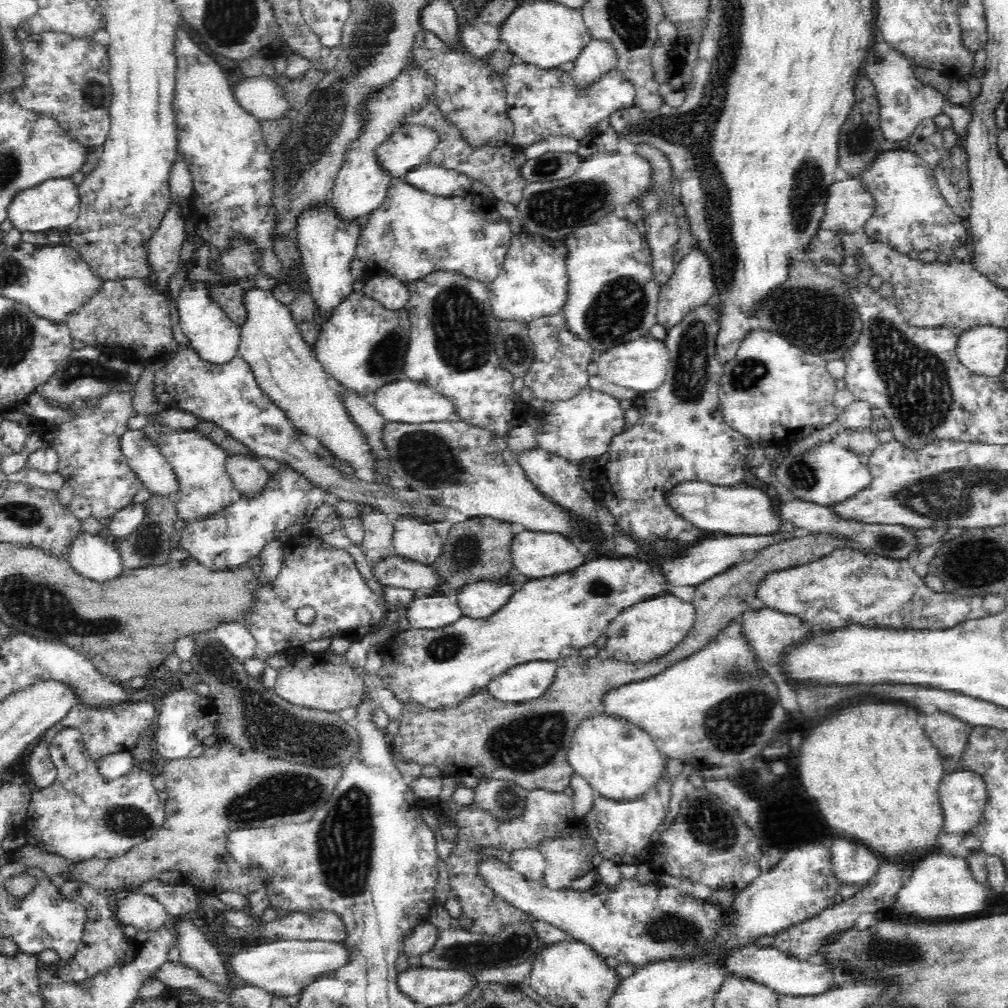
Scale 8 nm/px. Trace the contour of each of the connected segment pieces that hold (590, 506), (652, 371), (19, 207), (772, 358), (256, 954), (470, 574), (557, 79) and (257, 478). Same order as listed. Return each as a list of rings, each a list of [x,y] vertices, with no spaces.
[[[540,447],[522,450],[517,455],[517,461],[522,467],[526,479],[532,481],[540,492],[544,492],[546,496],[556,500],[558,504],[566,508],[572,508],[573,512],[581,513],[581,516],[588,516],[592,517],[593,520],[597,520],[594,515],[594,499],[584,493],[584,487],[582,487],[584,478],[582,478],[580,469],[570,461],[563,459],[561,456],[550,454]]]
[[[649,335],[606,348],[601,352],[598,360],[592,361],[590,370],[596,370],[596,374],[604,376],[606,380],[610,380],[618,386],[648,392],[648,390],[656,390],[662,386],[669,367],[669,356],[670,353],[663,338]]]
[[[54,176],[43,180],[38,186],[20,191],[10,204],[13,228],[20,232],[39,232],[51,229],[64,231],[78,219],[81,201],[78,185],[70,176]]]
[[[757,328],[746,336],[734,358],[723,364],[719,399],[724,421],[731,429],[743,434],[751,445],[781,449],[802,442],[843,414],[844,408],[834,404],[837,390],[826,360],[802,352],[774,332]]]
[[[275,940],[256,943],[244,951],[230,951],[230,966],[248,985],[265,988],[272,996],[300,994],[310,983],[350,965],[354,951],[342,941]]]
[[[469,517],[467,521],[454,523],[449,530],[441,553],[430,564],[438,573],[438,582],[424,593],[456,598],[465,584],[478,580],[497,580],[507,575],[513,567],[511,542],[512,526],[506,521],[488,517]]]
[[[524,62],[512,63],[502,73],[504,102],[507,115],[515,126],[513,143],[520,146],[538,142],[550,134],[567,134],[582,140],[590,124],[608,118],[618,109],[632,107],[634,87],[626,82],[624,75],[612,68],[587,90],[570,86],[569,74],[559,68],[540,68]]]
[[[249,450],[228,453],[225,458],[226,473],[232,478],[234,492],[258,492],[267,482],[268,470],[255,453]]]

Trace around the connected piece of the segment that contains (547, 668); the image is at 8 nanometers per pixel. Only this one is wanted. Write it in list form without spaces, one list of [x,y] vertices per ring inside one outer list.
[[[547,660],[516,664],[498,673],[485,690],[499,703],[524,703],[538,699],[552,684],[557,665]]]

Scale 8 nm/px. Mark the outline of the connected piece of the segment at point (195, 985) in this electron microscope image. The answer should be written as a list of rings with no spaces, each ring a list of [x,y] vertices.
[[[166,962],[156,973],[155,978],[158,979],[160,984],[164,984],[167,989],[191,987],[204,997],[219,1000],[215,994],[214,986],[210,986],[210,983],[198,978],[198,975],[196,975],[194,971],[186,969],[186,967],[182,965]]]

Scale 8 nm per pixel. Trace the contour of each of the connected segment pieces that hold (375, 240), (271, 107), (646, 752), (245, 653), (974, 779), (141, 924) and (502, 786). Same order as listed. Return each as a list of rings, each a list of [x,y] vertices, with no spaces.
[[[405,176],[391,177],[382,206],[362,224],[356,255],[366,265],[365,278],[394,276],[394,279],[410,284],[428,278],[434,272],[454,272],[487,284],[500,273],[512,236],[509,220],[501,217],[496,206],[477,193],[468,197],[436,196],[416,188]]]
[[[246,77],[240,84],[235,84],[238,100],[259,120],[276,118],[286,110],[286,97],[282,87],[273,77]]]
[[[600,710],[588,713],[574,728],[567,761],[602,796],[624,800],[646,792],[650,784],[654,784],[665,772],[667,758],[660,753],[654,739],[641,724]]]
[[[222,620],[214,626],[213,633],[238,660],[254,657],[255,640],[242,620]]]
[[[961,768],[946,774],[939,788],[942,833],[972,833],[983,816],[986,792],[986,783],[978,773]]]
[[[131,894],[122,900],[115,901],[117,917],[121,924],[133,925],[136,928],[156,928],[166,922],[165,906],[149,894]]]
[[[480,779],[472,805],[487,813],[495,823],[524,818],[527,790],[506,779]]]

